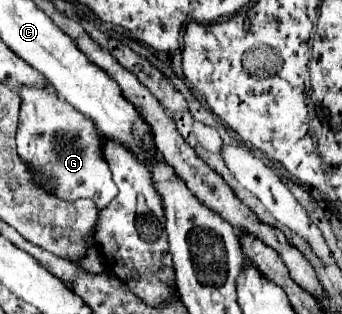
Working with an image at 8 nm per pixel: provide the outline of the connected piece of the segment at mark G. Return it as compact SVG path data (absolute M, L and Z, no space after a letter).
M24 88L20 92L20 124L18 124L18 154L24 162L40 168L44 180L56 180L56 196L68 202L90 198L102 210L116 196L116 184L110 168L100 154L100 132L90 118L72 108L66 100L46 90Z

